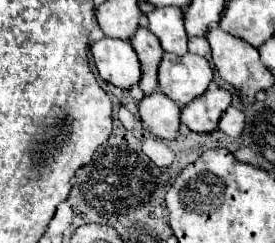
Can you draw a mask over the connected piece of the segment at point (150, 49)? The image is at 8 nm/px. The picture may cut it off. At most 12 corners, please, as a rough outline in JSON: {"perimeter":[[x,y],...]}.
{"perimeter":[[139,28],[131,44],[143,70],[139,88],[157,90],[157,68],[163,56],[159,40]]}

